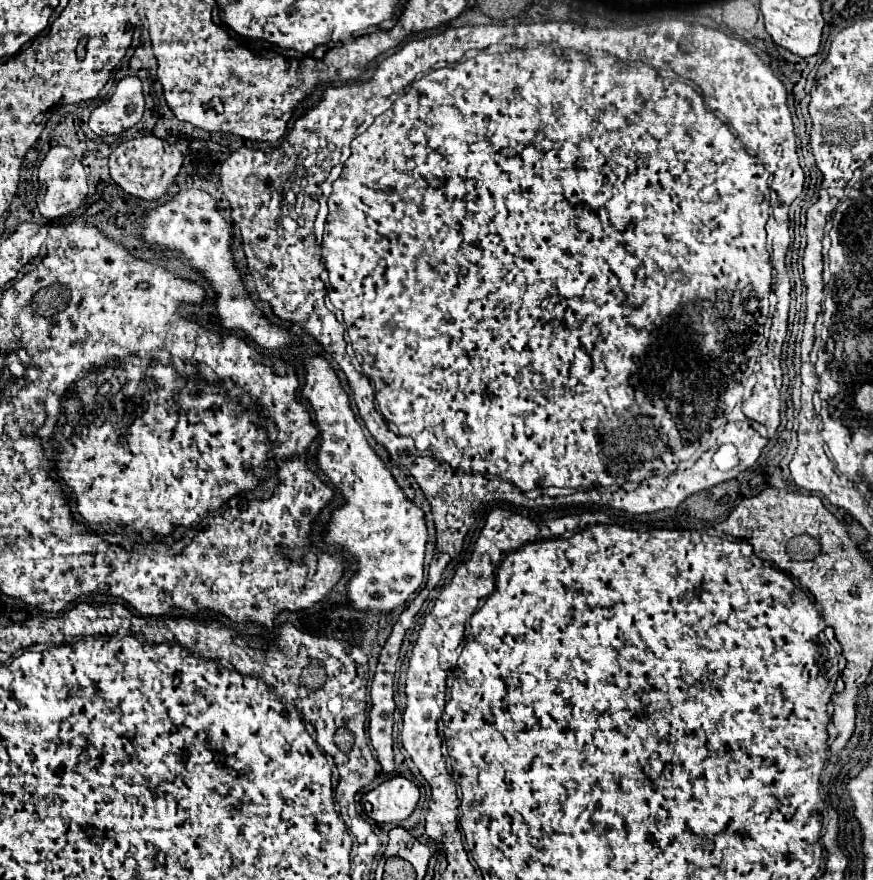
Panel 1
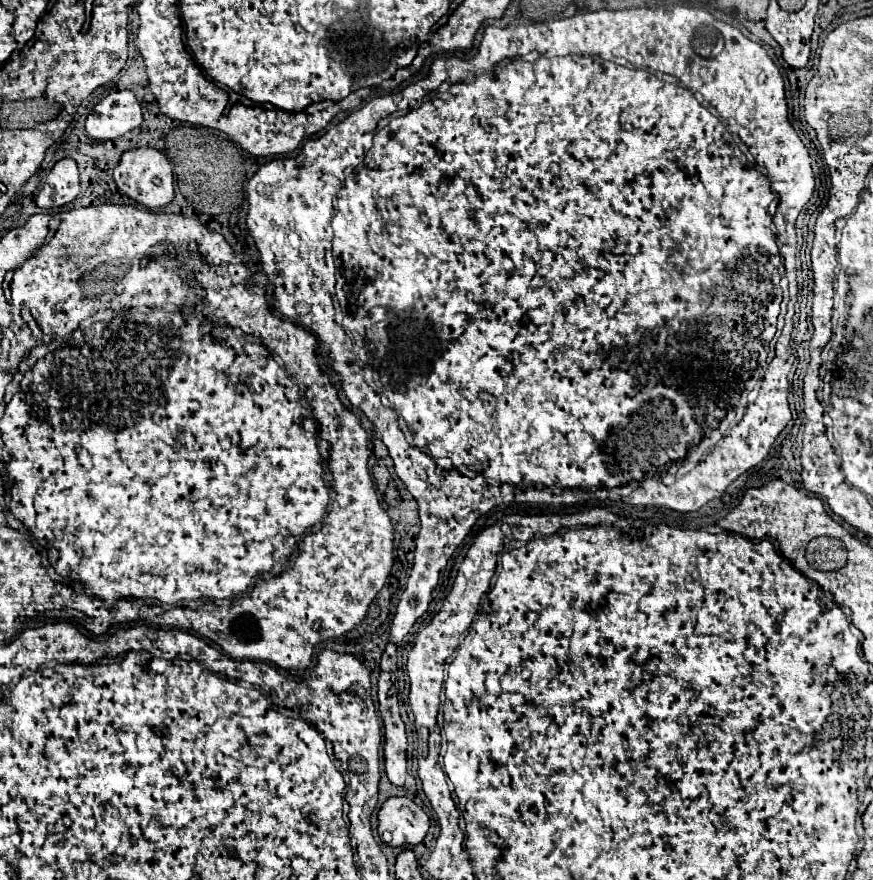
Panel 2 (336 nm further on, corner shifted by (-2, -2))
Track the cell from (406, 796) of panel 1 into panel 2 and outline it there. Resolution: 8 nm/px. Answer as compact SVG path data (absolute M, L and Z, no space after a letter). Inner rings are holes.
M408 796L388 798L378 812L378 836L392 848L420 844L428 828L426 812Z

